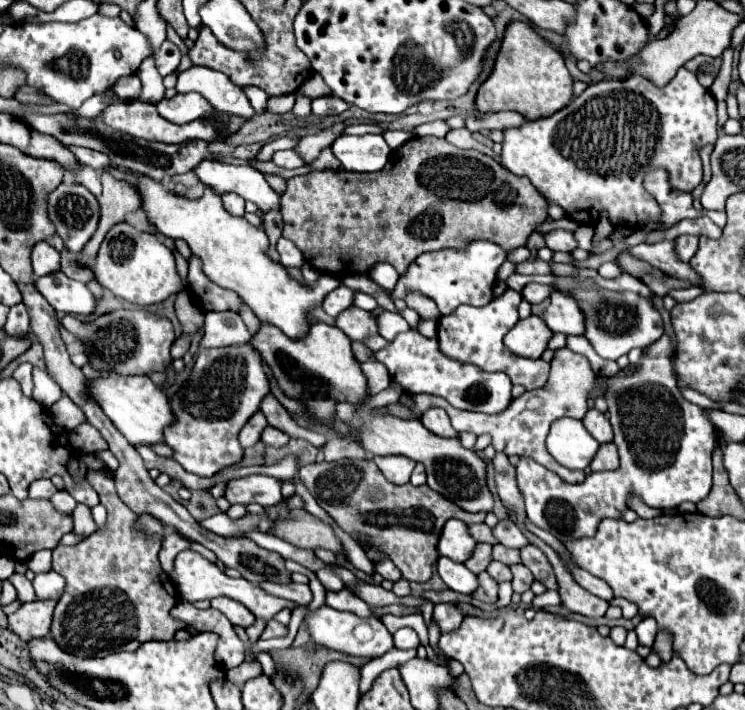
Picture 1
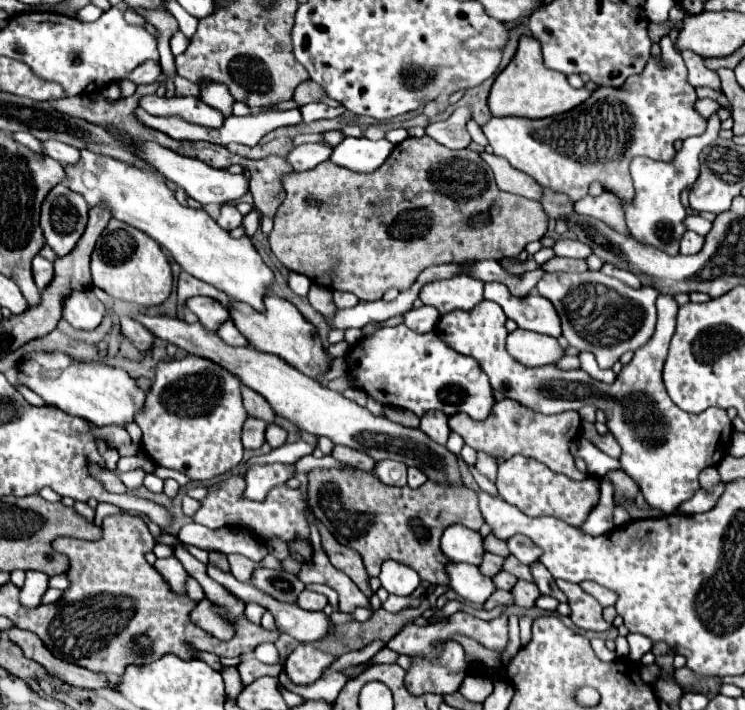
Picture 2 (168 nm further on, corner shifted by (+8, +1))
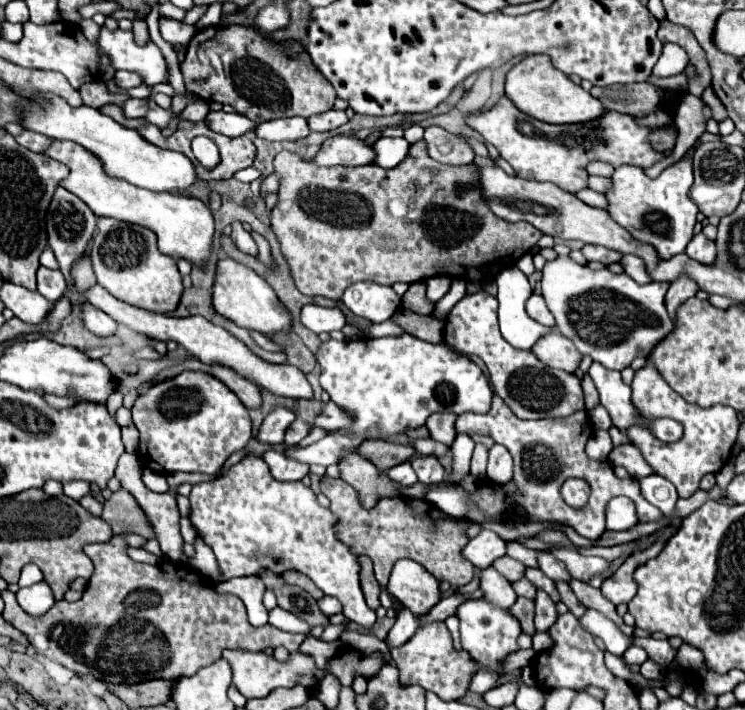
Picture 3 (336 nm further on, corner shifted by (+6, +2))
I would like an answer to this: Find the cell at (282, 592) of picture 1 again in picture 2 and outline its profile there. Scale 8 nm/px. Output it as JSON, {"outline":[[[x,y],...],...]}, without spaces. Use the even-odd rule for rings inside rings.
{"outline":[[[304,589],[304,591],[300,593],[300,597],[298,597],[298,605],[300,605],[302,609],[308,609],[308,611],[322,611],[322,609],[328,605],[328,597]]]}

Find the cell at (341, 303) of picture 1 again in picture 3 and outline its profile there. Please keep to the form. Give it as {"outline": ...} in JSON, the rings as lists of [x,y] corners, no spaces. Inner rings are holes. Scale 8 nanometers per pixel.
{"outline":[[[356,282],[346,288],[342,300],[356,316],[372,322],[384,322],[394,314],[396,308],[400,308],[400,296],[396,296],[390,286],[366,282]]]}

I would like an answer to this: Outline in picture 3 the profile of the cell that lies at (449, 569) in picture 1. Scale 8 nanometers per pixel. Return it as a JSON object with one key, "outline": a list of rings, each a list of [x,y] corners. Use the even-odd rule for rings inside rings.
{"outline":[[[492,566],[480,570],[480,590],[484,598],[498,608],[510,608],[510,604],[514,604],[516,600],[510,582],[504,576],[500,576]]]}

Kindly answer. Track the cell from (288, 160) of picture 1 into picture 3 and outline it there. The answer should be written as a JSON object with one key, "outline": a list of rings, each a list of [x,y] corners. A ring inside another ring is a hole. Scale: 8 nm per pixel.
{"outline":[[[332,136],[328,138],[314,158],[302,158],[312,166],[362,166],[372,162],[374,152],[370,146],[354,136]]]}

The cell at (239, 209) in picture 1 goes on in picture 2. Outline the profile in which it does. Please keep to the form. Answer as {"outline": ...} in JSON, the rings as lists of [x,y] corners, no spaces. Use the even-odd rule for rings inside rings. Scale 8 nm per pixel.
{"outline":[[[224,203],[222,205],[222,211],[220,211],[220,217],[218,217],[218,225],[226,231],[230,229],[236,229],[242,225],[242,215],[238,213],[238,209],[230,203]]]}

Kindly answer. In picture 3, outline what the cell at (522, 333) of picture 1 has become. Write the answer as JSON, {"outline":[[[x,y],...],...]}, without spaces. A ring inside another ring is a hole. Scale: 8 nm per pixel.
{"outline":[[[552,332],[542,336],[532,348],[530,348],[540,362],[544,362],[550,368],[562,368],[566,372],[574,372],[580,364],[582,354],[562,336],[560,332]]]}

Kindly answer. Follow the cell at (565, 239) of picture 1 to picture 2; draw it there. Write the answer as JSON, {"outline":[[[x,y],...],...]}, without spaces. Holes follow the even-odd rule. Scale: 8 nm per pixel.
{"outline":[[[560,239],[554,245],[554,251],[558,257],[574,257],[574,259],[586,259],[592,255],[592,249],[584,245],[578,239]]]}

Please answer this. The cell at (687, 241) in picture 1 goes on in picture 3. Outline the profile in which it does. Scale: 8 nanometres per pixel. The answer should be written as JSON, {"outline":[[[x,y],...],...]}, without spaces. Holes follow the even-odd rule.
{"outline":[[[702,232],[694,234],[694,238],[688,242],[686,246],[686,254],[702,264],[710,264],[710,260],[714,260],[716,256],[716,246],[712,240],[708,240]]]}

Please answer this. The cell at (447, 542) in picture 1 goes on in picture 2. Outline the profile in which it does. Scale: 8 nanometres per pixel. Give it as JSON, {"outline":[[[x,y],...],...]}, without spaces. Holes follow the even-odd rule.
{"outline":[[[450,525],[444,531],[442,551],[450,557],[450,561],[464,561],[472,565],[480,565],[480,557],[484,557],[486,553],[482,535],[478,531],[466,529],[464,525]]]}

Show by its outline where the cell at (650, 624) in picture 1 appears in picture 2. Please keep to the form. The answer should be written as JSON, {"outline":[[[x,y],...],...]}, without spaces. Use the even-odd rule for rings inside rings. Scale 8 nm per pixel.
{"outline":[[[630,633],[628,635],[628,643],[630,643],[630,655],[628,655],[628,659],[634,661],[634,663],[640,663],[642,655],[648,653],[652,649],[652,645],[654,645],[648,637],[644,637],[640,633]]]}

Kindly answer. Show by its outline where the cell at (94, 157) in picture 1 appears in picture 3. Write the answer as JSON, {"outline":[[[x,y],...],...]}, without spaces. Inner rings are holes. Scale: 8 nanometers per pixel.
{"outline":[[[22,130],[22,134],[16,136],[16,140],[18,140],[18,144],[22,144],[24,148],[28,148],[32,152],[44,152],[54,142],[54,138],[40,136],[38,132],[30,132],[30,130]]]}

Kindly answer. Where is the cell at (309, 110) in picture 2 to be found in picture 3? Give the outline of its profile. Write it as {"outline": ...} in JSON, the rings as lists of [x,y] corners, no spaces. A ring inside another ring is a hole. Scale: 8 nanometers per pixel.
{"outline":[[[328,110],[328,112],[322,112],[322,114],[308,118],[310,130],[316,130],[316,132],[334,130],[334,128],[342,126],[344,122],[348,122],[348,116],[346,116],[344,110]]]}

